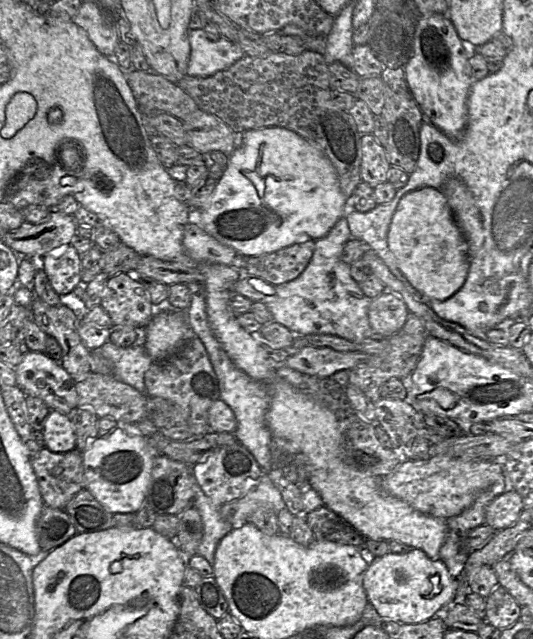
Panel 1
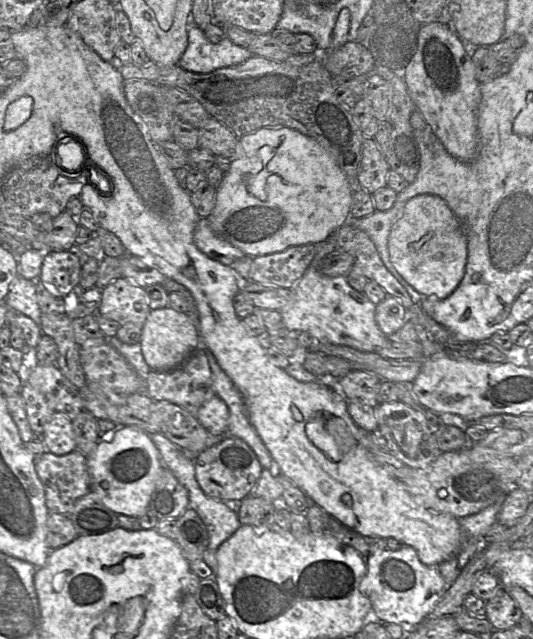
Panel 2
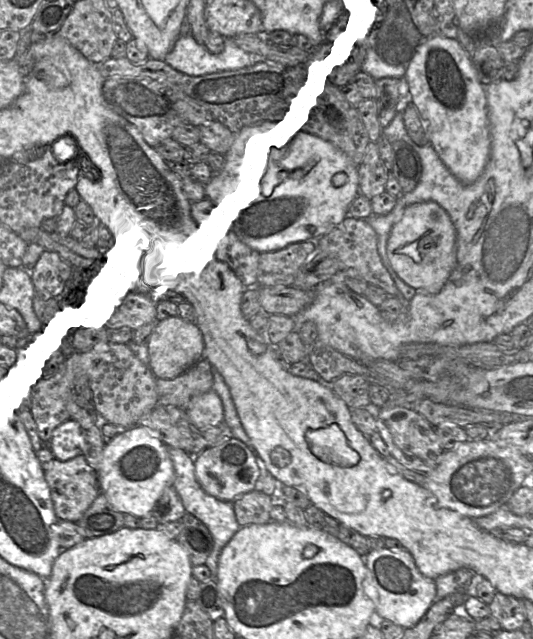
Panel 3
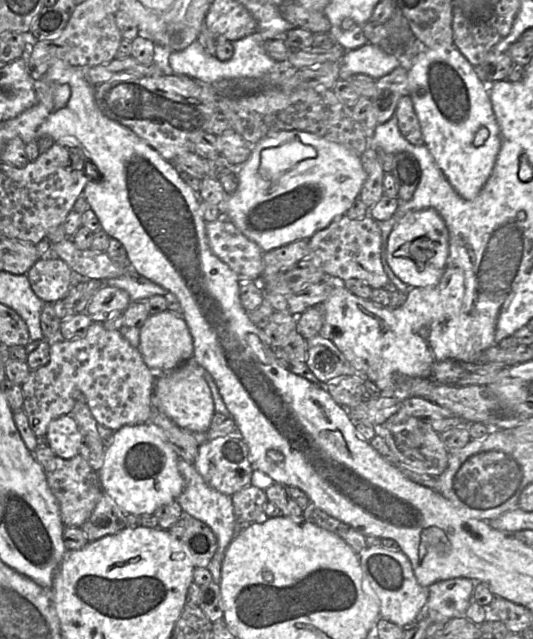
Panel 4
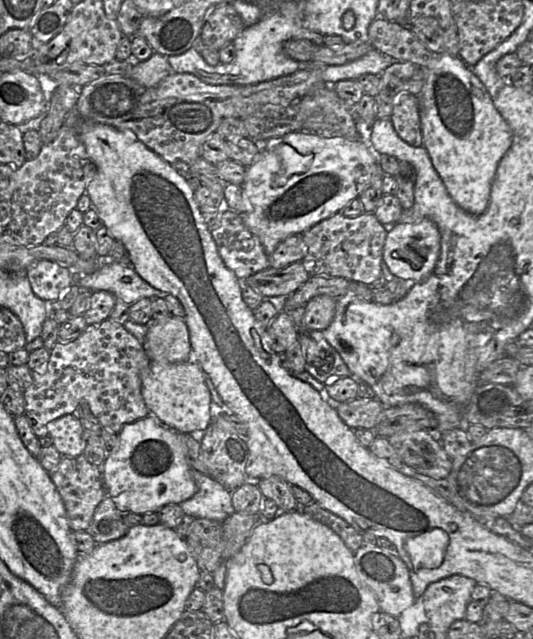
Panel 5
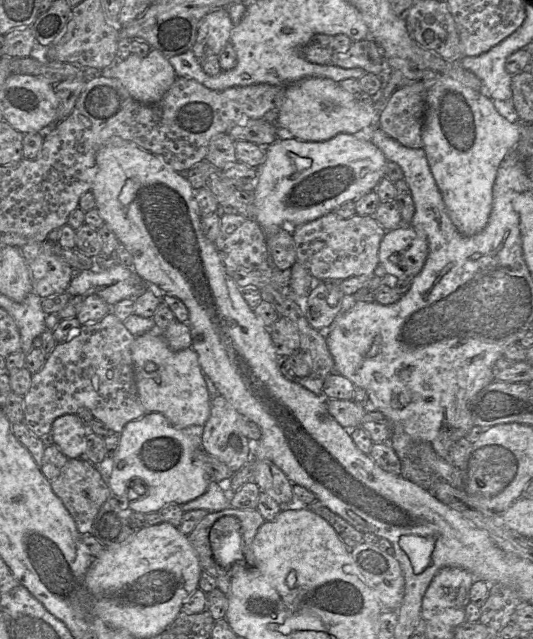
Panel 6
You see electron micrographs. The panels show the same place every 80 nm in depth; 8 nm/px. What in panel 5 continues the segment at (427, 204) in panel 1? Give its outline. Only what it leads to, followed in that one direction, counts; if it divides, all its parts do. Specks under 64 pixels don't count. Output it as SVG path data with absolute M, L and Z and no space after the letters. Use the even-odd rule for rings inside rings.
M430 219L419 222L397 222L389 227L383 247L383 261L390 272L400 279L424 281L433 272L440 255L441 235Z

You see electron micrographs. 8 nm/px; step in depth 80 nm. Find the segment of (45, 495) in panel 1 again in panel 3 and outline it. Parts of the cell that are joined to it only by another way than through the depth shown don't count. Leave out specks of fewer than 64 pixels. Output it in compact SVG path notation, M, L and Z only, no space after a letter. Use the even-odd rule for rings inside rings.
M82 454L65 461L54 457L43 463L42 469L57 518L76 523L101 492L96 470L87 463Z

